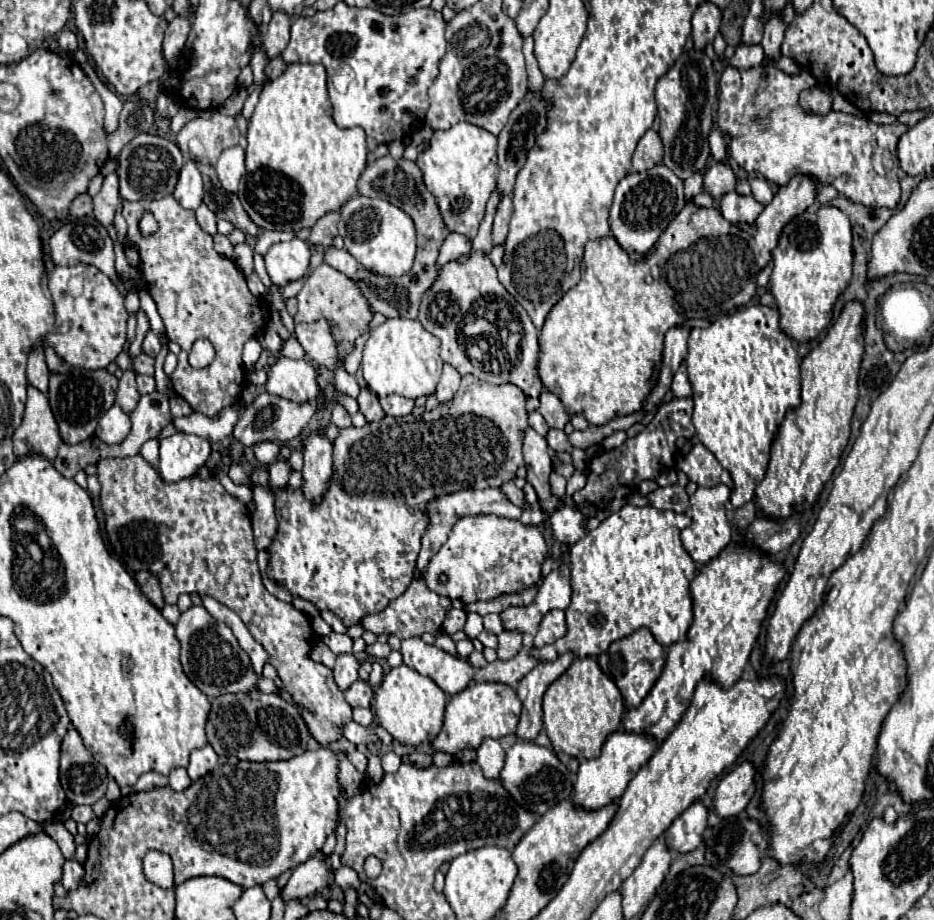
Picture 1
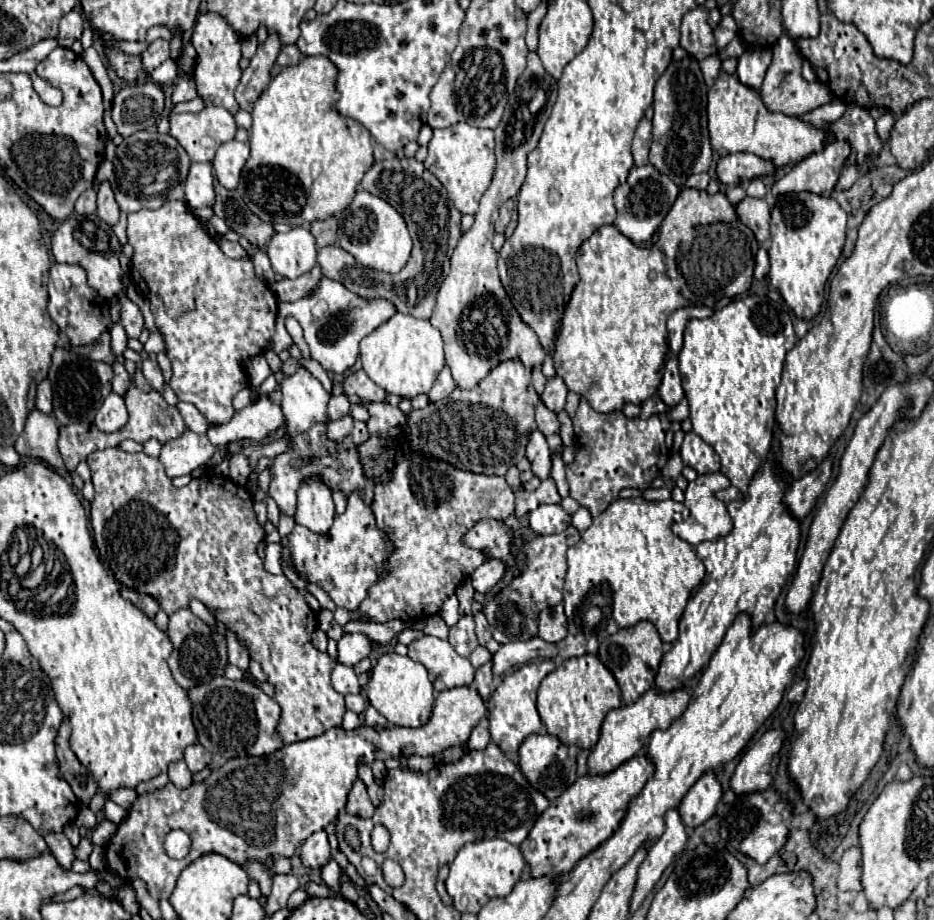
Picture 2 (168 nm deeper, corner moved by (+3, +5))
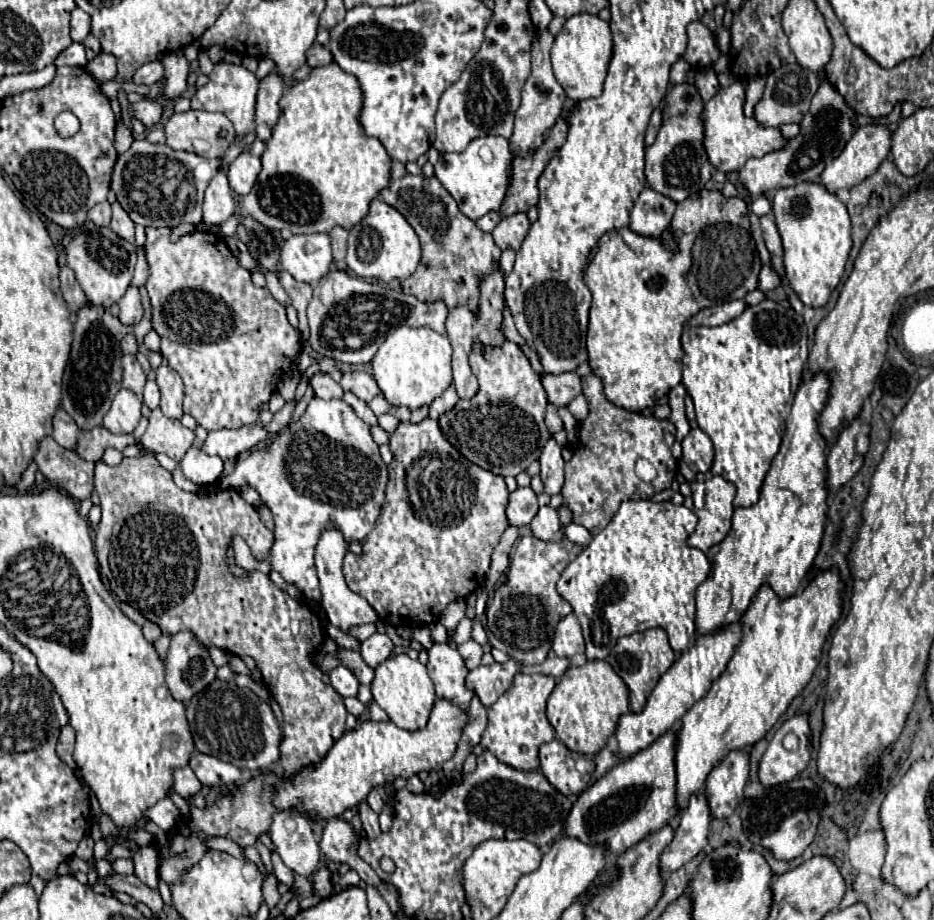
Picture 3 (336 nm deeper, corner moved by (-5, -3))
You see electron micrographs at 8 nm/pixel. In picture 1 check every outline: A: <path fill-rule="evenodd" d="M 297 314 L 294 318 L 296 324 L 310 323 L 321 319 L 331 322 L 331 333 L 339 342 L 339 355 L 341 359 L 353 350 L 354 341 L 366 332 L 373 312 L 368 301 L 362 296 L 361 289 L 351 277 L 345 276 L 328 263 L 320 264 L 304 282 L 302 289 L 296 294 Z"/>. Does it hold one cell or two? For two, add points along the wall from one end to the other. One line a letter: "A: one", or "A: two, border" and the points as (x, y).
A: one

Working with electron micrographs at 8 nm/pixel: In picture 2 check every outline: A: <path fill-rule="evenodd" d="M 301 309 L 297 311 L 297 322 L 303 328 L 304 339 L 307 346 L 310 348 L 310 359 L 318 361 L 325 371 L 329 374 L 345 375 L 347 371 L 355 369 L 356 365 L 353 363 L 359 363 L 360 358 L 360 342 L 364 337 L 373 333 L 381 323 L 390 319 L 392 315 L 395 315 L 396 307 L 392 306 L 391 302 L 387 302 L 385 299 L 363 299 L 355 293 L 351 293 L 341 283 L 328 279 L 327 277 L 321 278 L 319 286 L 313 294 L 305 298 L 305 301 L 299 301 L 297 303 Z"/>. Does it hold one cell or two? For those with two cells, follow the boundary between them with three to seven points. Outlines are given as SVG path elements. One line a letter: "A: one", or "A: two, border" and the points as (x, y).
A: one

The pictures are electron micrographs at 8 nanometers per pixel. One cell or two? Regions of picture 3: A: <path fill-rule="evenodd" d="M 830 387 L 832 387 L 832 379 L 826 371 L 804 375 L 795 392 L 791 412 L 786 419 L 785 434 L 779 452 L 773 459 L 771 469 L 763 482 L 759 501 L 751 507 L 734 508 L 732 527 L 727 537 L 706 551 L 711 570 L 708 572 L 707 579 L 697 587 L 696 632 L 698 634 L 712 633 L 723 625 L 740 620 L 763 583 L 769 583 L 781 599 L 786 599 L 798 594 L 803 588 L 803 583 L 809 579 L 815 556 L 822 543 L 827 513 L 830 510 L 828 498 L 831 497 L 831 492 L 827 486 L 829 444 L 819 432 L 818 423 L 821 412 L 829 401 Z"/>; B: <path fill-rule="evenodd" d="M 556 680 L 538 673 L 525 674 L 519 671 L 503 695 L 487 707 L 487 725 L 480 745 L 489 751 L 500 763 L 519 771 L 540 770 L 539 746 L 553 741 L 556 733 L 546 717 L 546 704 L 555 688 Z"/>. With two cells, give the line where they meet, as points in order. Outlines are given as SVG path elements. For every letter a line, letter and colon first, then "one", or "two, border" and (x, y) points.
A: one
B: one

